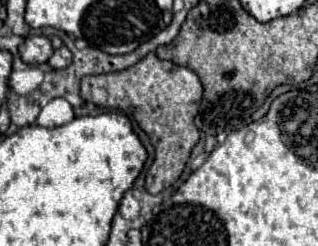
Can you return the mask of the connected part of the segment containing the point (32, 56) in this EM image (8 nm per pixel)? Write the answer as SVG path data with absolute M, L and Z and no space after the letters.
M28 36L24 44L20 44L20 56L26 64L42 64L52 56L52 44L46 36Z

